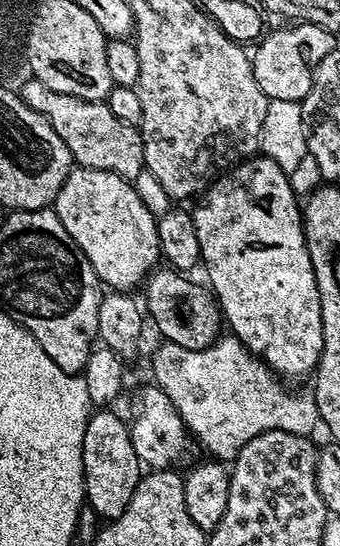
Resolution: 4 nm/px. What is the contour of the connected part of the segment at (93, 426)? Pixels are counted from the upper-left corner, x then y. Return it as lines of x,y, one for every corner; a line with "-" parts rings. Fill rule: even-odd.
108,407
93,412
88,418
86,435
82,439
82,467
84,468
84,496
87,508
91,509
100,519
115,519
126,511
134,491
142,476
142,463
134,451
131,428
113,410

